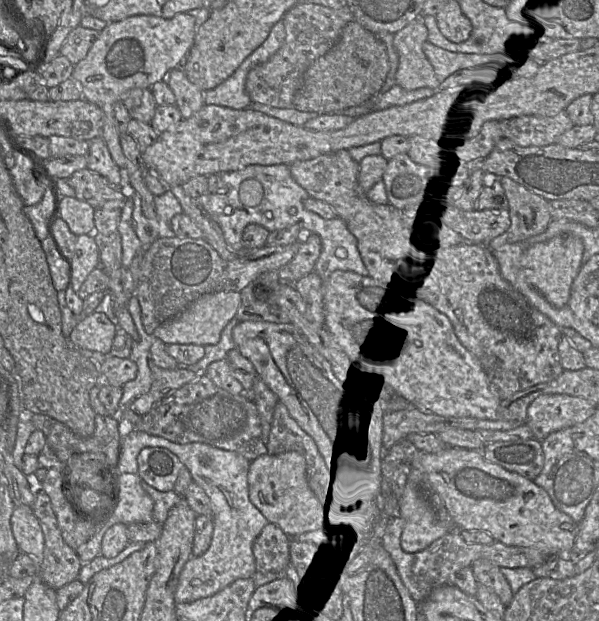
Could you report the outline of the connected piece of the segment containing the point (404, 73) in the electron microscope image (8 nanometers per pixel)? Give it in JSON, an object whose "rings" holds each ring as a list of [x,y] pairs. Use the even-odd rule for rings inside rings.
{"rings":[[[421,19],[409,23],[394,34],[393,46],[399,57],[396,84],[406,90],[428,87],[439,89],[439,80],[423,51],[428,29]]]}

